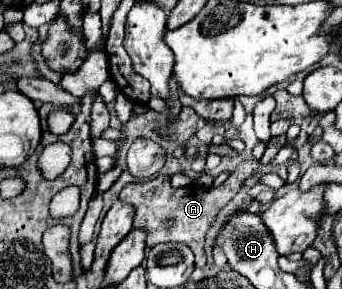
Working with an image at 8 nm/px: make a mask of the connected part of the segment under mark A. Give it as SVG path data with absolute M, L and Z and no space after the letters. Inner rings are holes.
M248 160L244 164L240 164L236 168L236 172L220 186L216 188L202 188L198 184L190 184L186 188L174 188L170 184L168 174L158 174L146 182L130 182L122 188L120 192L120 202L132 204L136 208L136 216L134 216L134 228L146 228L148 236L146 246L152 248L154 245L163 242L186 242L195 256L195 267L202 267L206 262L206 254L204 254L204 236L206 230L210 228L210 224L214 222L214 216L220 212L220 208L234 198L236 190L240 188L240 184L244 182L244 178L248 178L250 174L254 174L258 170L258 162L256 160ZM172 218L174 226L168 230L164 228L164 220Z

